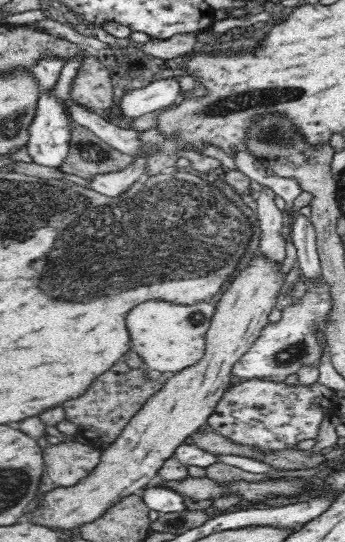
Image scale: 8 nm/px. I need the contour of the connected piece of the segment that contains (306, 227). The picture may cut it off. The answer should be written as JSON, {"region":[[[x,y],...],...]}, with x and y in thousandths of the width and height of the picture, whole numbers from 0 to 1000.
{"region":[[[875,395],[852,400],[843,437],[861,459],[861,478],[887,513],[928,515],[936,504],[916,448],[916,428],[899,402]]]}

